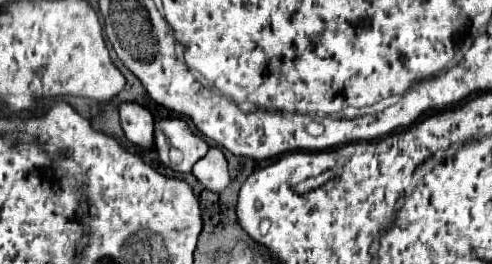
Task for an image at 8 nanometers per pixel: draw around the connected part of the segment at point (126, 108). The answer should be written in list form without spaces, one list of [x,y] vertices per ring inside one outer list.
[[[138,103],[120,105],[120,121],[126,139],[142,149],[154,149],[154,117]]]

